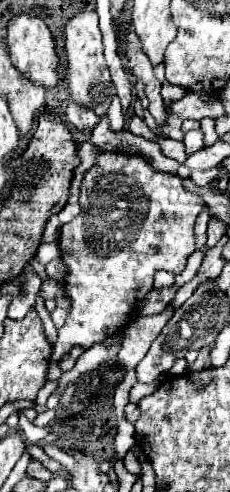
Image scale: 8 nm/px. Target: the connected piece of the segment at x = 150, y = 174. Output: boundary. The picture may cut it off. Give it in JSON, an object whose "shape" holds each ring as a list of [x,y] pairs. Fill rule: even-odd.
{"shape":[[[102,152],[94,166],[84,174],[84,180],[80,184],[80,212],[72,222],[64,224],[62,230],[60,230],[60,238],[58,238],[58,248],[62,252],[62,264],[66,266],[66,294],[70,298],[70,312],[66,316],[65,324],[58,330],[58,336],[56,344],[52,346],[52,362],[58,362],[62,356],[66,356],[74,346],[82,346],[82,348],[90,348],[94,342],[102,342],[104,338],[124,330],[136,316],[138,316],[138,306],[142,302],[142,298],[152,290],[152,284],[154,284],[154,272],[156,270],[168,270],[172,274],[180,274],[186,266],[186,260],[188,256],[196,250],[196,236],[194,236],[194,222],[196,222],[196,216],[200,214],[202,210],[202,198],[196,198],[194,194],[188,194],[184,188],[182,188],[182,180],[174,174],[166,174],[166,172],[160,172],[160,170],[154,170],[144,158],[140,156],[128,156],[128,154],[120,154],[120,152]],[[96,198],[114,198],[114,206],[102,206]]]}

